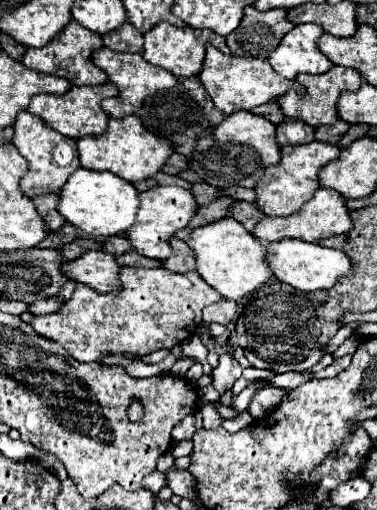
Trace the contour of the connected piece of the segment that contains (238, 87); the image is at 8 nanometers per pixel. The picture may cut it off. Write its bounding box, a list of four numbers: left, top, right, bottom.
[199,43,303,115]

